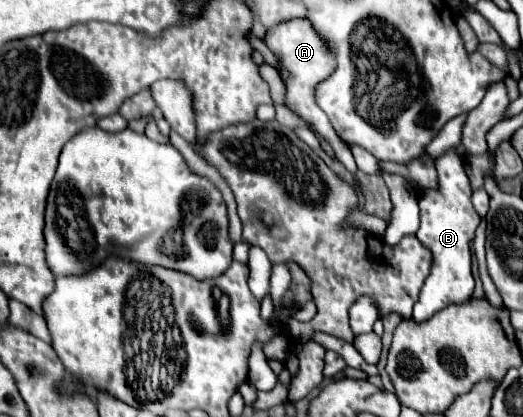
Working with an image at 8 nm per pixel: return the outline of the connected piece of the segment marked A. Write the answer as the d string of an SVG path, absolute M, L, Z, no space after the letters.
M291 19L291 21L285 21L285 23L275 25L267 33L267 47L283 63L283 81L285 81L285 87L287 87L287 105L293 111L297 111L303 119L307 119L309 123L313 123L313 127L317 127L317 131L335 149L337 159L355 175L357 173L357 165L353 161L353 155L349 151L349 145L333 131L329 119L321 113L321 109L315 103L315 89L317 89L317 85L321 81L325 81L335 71L335 67L337 67L333 47L317 33L317 29L307 19Z

